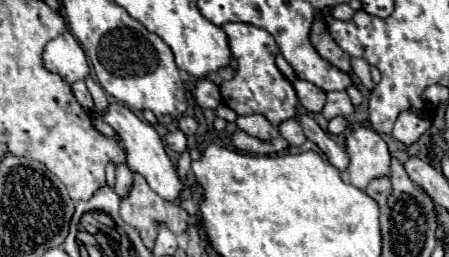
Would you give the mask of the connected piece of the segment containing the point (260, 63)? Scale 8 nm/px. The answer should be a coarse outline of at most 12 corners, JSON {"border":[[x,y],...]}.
{"border":[[226,23],[238,71],[220,83],[236,115],[272,125],[296,117],[298,97],[278,71],[274,37]]}

